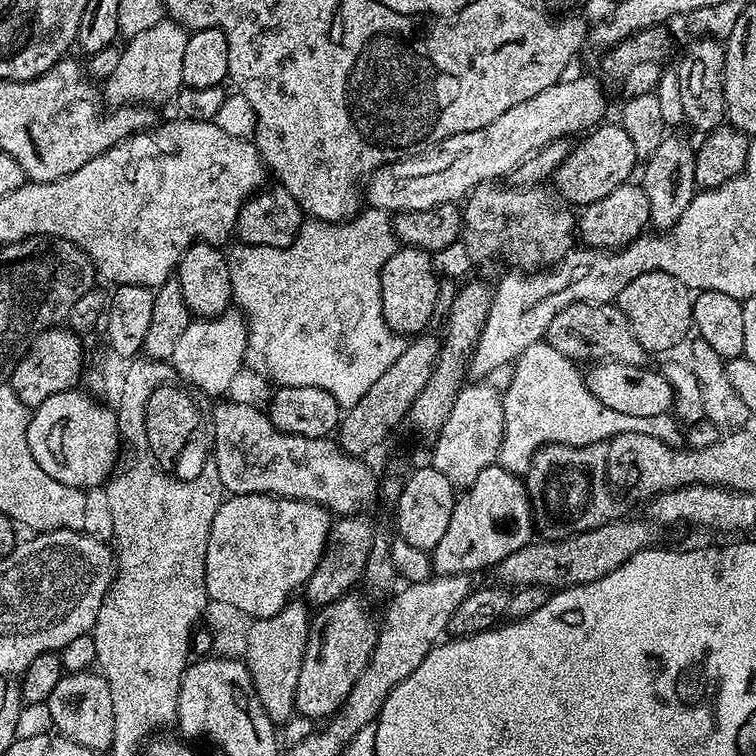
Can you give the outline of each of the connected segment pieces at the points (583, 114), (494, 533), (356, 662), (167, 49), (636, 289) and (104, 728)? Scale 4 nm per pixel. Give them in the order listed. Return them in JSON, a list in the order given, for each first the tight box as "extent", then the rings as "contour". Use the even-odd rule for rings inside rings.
[{"extent":[366,76,605,214],"contour":[[[580,76],[577,80],[565,78],[560,83],[542,90],[542,94],[534,98],[526,98],[526,102],[518,102],[518,106],[510,106],[506,114],[494,118],[490,126],[482,126],[482,130],[454,134],[440,144],[433,144],[432,147],[417,152],[415,156],[405,156],[404,159],[396,160],[393,164],[384,164],[381,168],[377,168],[366,180],[367,203],[389,214],[397,214],[430,211],[440,204],[463,201],[477,184],[495,181],[497,179],[495,176],[507,177],[518,165],[524,163],[527,156],[534,154],[542,146],[571,137],[571,132],[583,133],[585,130],[591,130],[605,119],[603,116],[603,86],[592,76]]]},{"extent":[431,462,533,576],"contour":[[[497,462],[486,466],[478,478],[467,490],[461,491],[456,498],[454,514],[450,514],[450,526],[442,542],[431,549],[432,571],[437,576],[463,576],[476,574],[479,568],[491,569],[502,562],[510,554],[522,550],[522,546],[533,543],[532,536],[532,504],[528,501],[528,492],[519,480],[517,473],[511,468],[503,468]]]},{"extent":[296,594,378,721],"contour":[[[349,594],[323,605],[317,611],[320,613],[311,617],[308,645],[296,691],[296,712],[299,715],[320,721],[335,717],[347,702],[354,682],[358,682],[362,670],[368,665],[376,645],[378,624],[368,617],[363,598],[356,595]]]},{"extent":[102,18,189,106],"contour":[[[165,18],[158,22],[158,26],[150,26],[150,30],[142,30],[142,34],[127,41],[122,48],[118,70],[114,70],[114,74],[110,74],[110,78],[102,84],[107,103],[112,106],[157,106],[163,100],[171,101],[184,87],[182,62],[189,35],[189,29],[183,28],[171,18]]]},{"extent":[618,272,693,353],"contour":[[[665,272],[638,274],[618,297],[618,307],[626,314],[638,342],[649,353],[664,352],[676,348],[684,339],[689,339],[688,331],[693,331],[692,301],[693,293],[678,278]]]},{"extent":[46,671,114,753],"contour":[[[99,671],[69,672],[54,686],[54,694],[46,702],[46,711],[52,719],[52,727],[59,735],[70,738],[74,742],[82,742],[82,746],[90,746],[90,750],[107,753],[112,747],[114,738],[114,701],[110,698],[110,686],[107,679]]]}]

